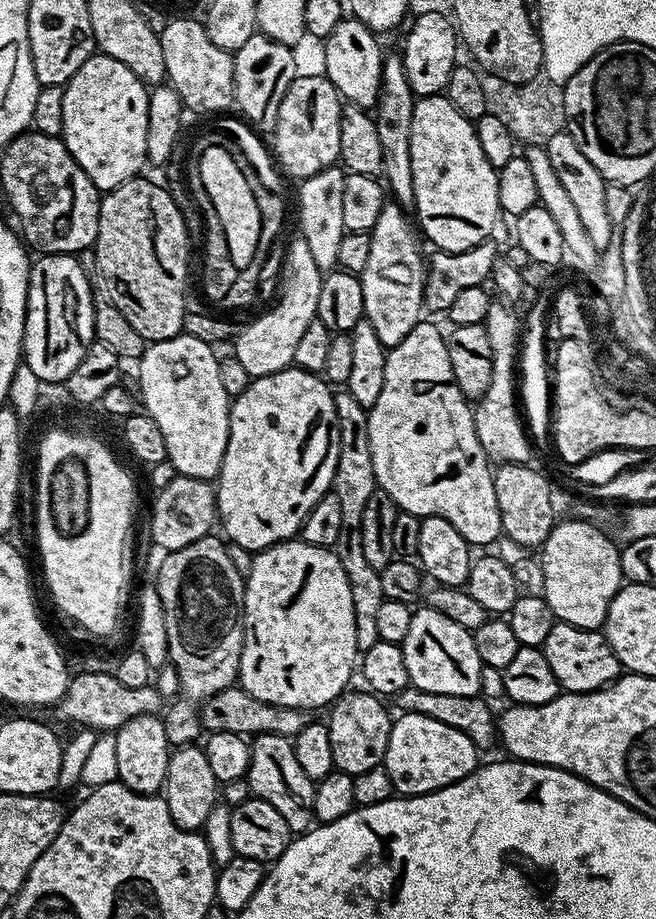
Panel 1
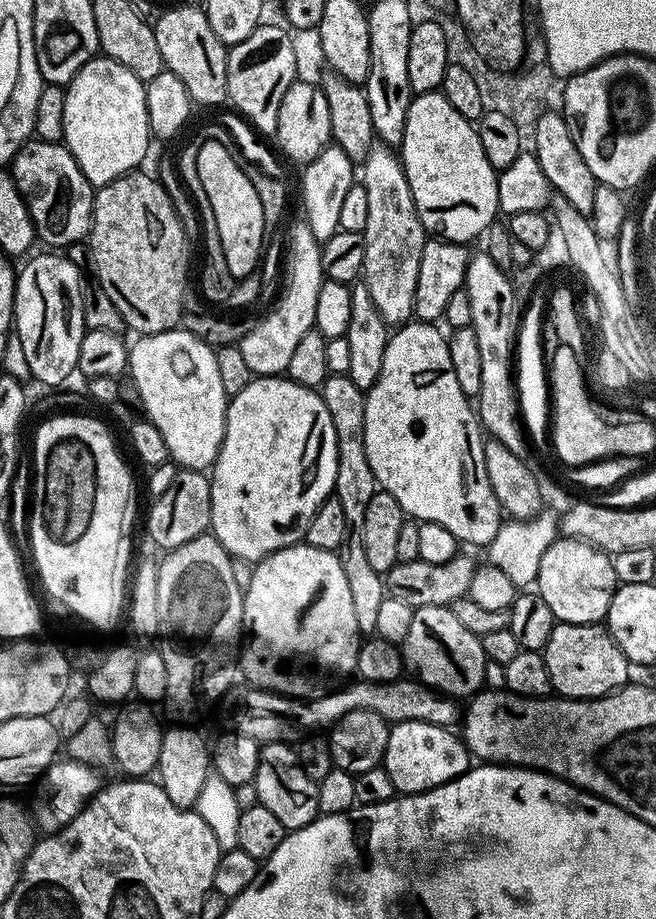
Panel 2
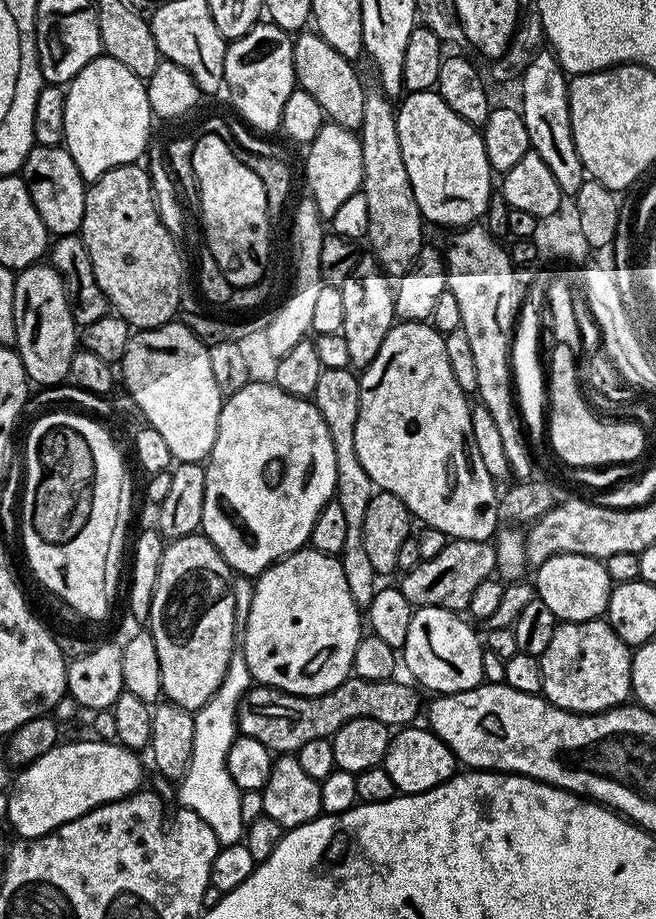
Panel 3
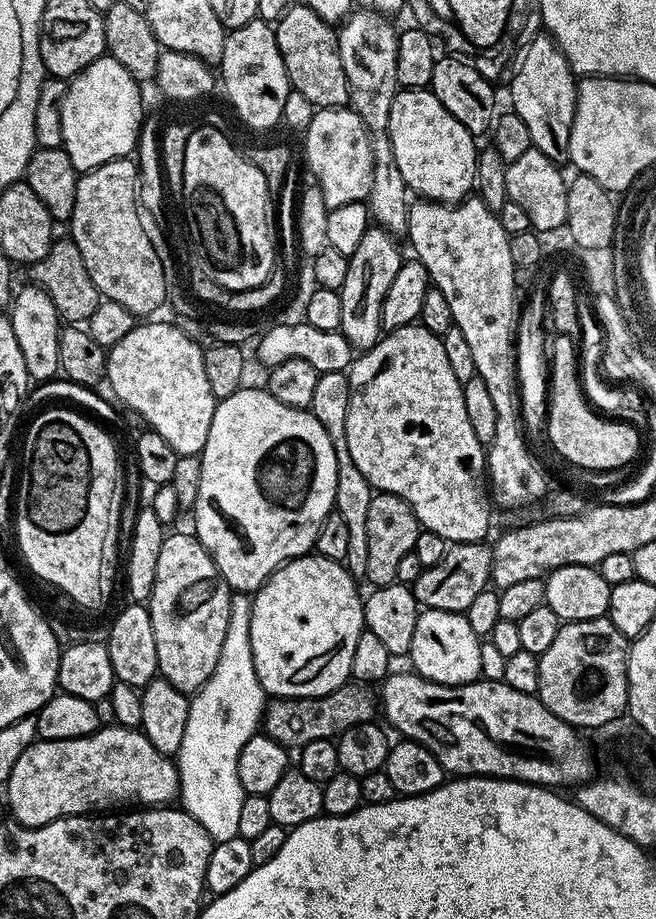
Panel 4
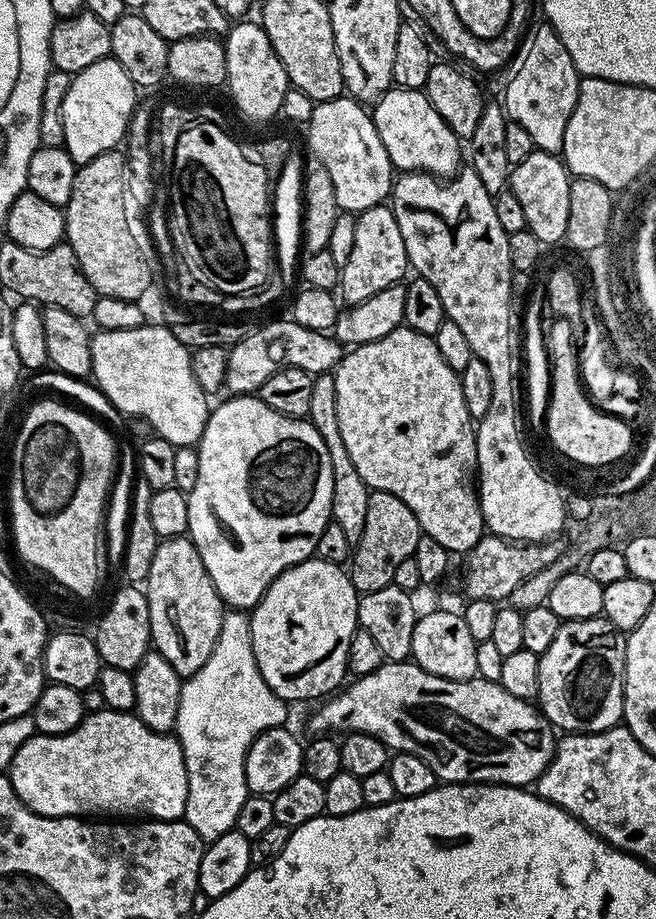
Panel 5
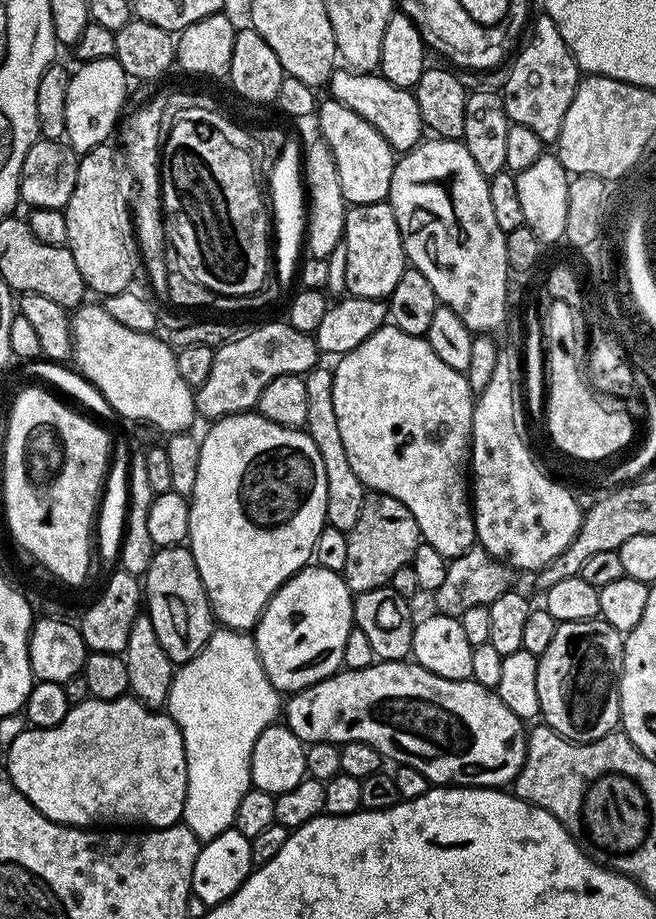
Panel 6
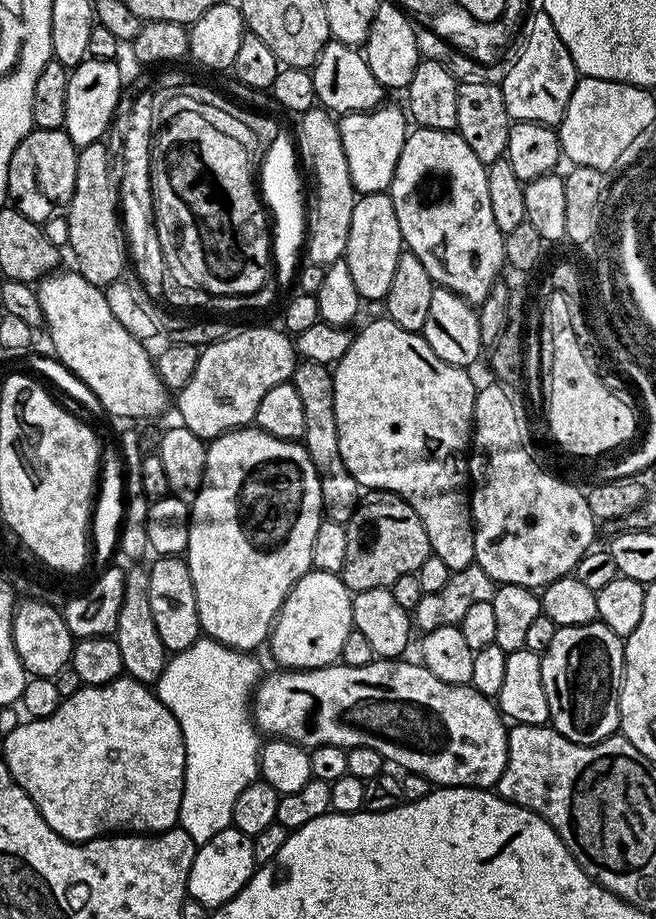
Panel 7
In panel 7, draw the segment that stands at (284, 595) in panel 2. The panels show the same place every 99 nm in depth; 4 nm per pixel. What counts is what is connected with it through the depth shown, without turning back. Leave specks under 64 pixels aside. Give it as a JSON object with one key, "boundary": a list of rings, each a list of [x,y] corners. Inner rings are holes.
{"boundary":[[[310,570],[288,591],[270,633],[272,656],[284,670],[325,668],[340,660],[342,642],[352,626],[352,598],[343,575]]]}

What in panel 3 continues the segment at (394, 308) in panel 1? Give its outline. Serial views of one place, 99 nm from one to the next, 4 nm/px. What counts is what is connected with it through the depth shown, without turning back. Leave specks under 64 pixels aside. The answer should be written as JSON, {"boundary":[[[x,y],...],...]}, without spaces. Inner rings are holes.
{"boundary":[[[379,90],[365,91],[366,106],[362,110],[362,126],[358,130],[360,145],[362,146],[362,170],[364,171],[364,183],[362,191],[366,202],[370,202],[370,226],[366,237],[366,244],[369,244],[371,255],[376,261],[385,276],[399,278],[408,273],[412,267],[420,249],[425,247],[424,228],[426,221],[420,215],[418,202],[414,198],[414,190],[410,186],[410,178],[406,174],[406,162],[402,162],[402,146],[398,146],[398,126],[396,125],[396,108]]]}

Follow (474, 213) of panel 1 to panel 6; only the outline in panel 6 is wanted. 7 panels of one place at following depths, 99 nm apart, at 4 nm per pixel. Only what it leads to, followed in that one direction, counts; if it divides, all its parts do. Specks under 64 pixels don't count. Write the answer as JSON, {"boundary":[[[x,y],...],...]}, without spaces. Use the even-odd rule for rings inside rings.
{"boundary":[[[337,67],[331,80],[326,85],[331,99],[345,104],[354,114],[366,118],[374,130],[386,138],[386,142],[392,147],[393,153],[403,154],[409,152],[416,144],[419,144],[425,135],[424,119],[418,110],[418,102],[415,95],[409,89],[399,88],[391,84],[384,76],[371,72],[353,72],[347,67]]]}

